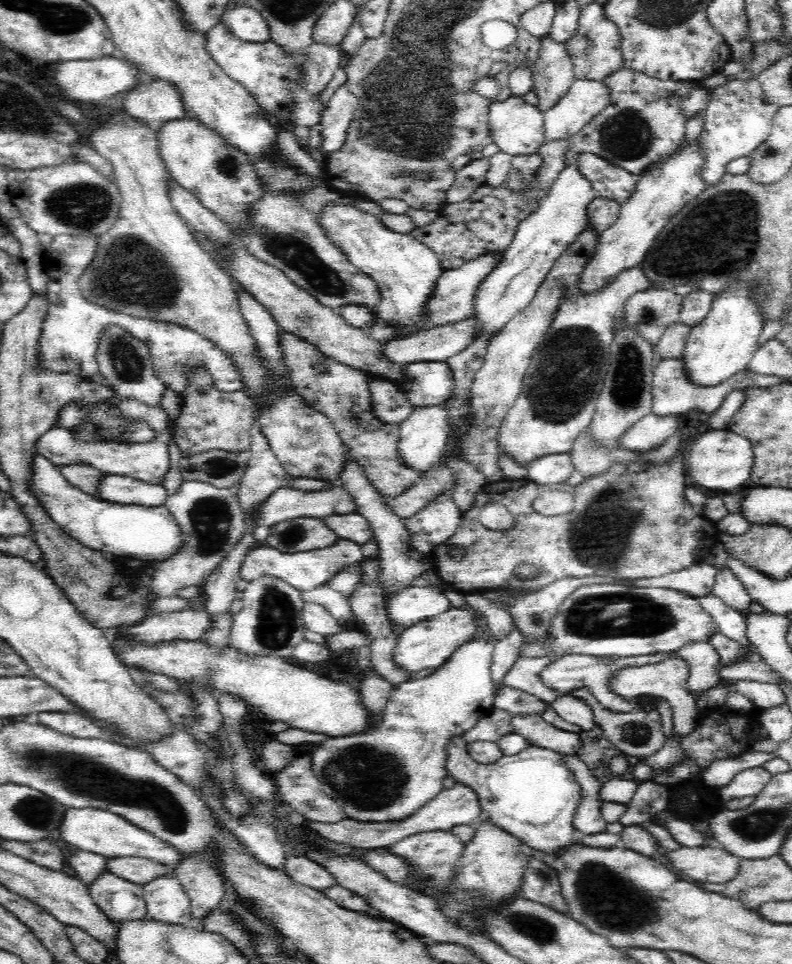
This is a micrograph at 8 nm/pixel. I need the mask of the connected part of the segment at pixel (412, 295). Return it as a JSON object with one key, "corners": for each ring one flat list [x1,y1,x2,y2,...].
{"corners":[[331,203,323,224,334,244,348,255,350,262,368,274,380,288,381,301,375,307,379,324,393,332,390,339,406,340,425,332,432,320,430,300,446,272,438,254,420,244,412,235,392,231,352,207,334,207]]}

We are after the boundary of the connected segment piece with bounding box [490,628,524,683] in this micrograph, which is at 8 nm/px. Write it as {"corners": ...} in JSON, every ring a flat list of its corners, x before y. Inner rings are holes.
{"corners":[[516,628,506,640,495,643,494,650,492,650,492,662,490,662,490,676,494,683,505,680,518,658,523,656,523,646,524,641]]}

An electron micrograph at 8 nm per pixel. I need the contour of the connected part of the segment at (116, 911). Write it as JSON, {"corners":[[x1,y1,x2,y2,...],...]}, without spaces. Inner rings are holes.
{"corners":[[108,870,99,874,88,887,94,903,110,920,145,918,143,885]]}

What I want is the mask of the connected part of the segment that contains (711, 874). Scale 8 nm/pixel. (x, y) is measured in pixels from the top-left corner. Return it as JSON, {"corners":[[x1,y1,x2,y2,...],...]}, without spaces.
{"corners":[[711,844,681,847,663,855,674,870,698,882,728,882,734,878,739,861,727,850]]}

